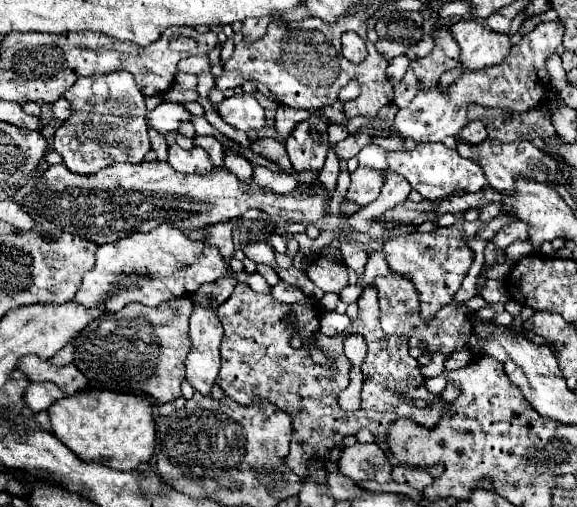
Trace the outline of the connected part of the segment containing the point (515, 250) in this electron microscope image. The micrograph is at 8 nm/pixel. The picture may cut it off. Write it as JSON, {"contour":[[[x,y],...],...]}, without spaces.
{"contour":[[[515,241],[515,243],[511,243],[511,245],[503,251],[505,259],[509,259],[509,261],[513,261],[513,263],[519,261],[521,257],[529,255],[529,253],[535,253],[535,249],[531,247],[529,241]]]}

